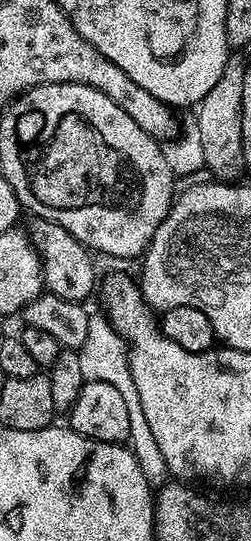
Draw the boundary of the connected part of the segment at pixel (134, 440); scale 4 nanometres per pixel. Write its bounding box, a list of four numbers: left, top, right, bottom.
[77,313,169,488]

